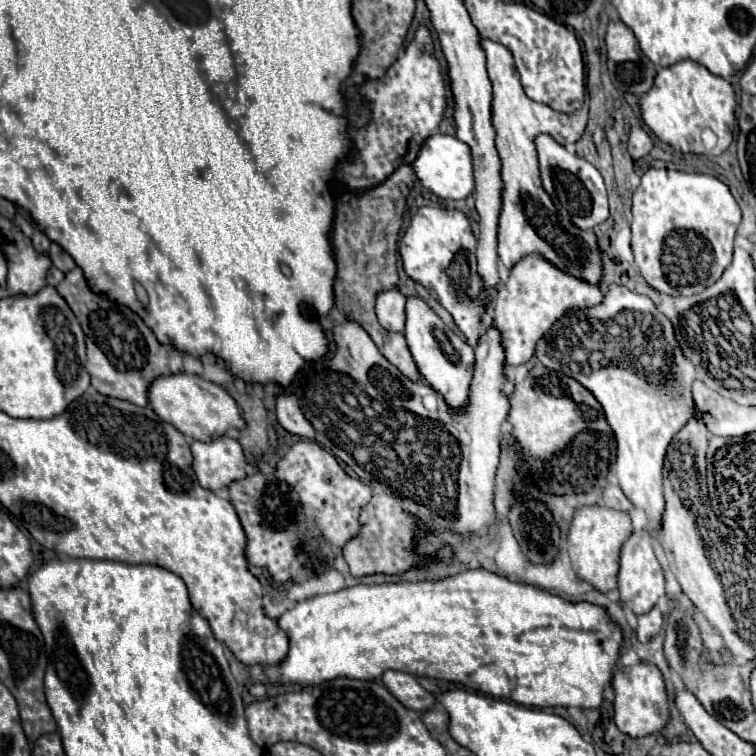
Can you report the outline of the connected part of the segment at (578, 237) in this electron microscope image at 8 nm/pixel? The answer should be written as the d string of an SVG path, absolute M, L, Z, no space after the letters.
M481 40L481 46L487 54L487 72L493 82L493 126L497 132L497 150L503 162L503 210L499 218L499 258L507 270L511 270L521 258L529 254L541 254L547 262L589 282L599 286L603 278L603 262L601 250L597 246L597 236L591 230L577 230L571 222L557 214L553 200L541 186L539 160L535 150L535 138L539 134L549 134L561 146L575 144L581 140L587 126L587 106L573 114L555 112L553 108L533 102L519 82L519 72L515 68L511 52L493 42Z

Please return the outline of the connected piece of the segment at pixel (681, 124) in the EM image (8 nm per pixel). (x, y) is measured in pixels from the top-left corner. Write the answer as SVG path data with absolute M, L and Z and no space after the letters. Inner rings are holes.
M683 60L673 66L661 68L655 76L653 88L639 102L643 122L655 132L657 138L661 138L673 150L719 156L733 142L737 106L733 86L725 78L711 74L705 66L693 60ZM705 128L709 128L717 136L717 146L707 148L703 144L701 132Z

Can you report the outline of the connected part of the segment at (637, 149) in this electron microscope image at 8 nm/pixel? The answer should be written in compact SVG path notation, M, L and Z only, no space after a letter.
M639 126L631 128L631 132L629 132L629 154L631 154L631 158L639 160L641 156L649 154L651 148L653 148L651 136L643 128L639 128Z

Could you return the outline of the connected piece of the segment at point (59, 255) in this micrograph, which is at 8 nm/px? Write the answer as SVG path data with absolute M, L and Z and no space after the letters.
M51 244L49 258L51 258L53 266L57 266L61 272L69 272L69 270L73 270L73 266L75 266L73 258L71 258L61 246L57 246L57 244Z

